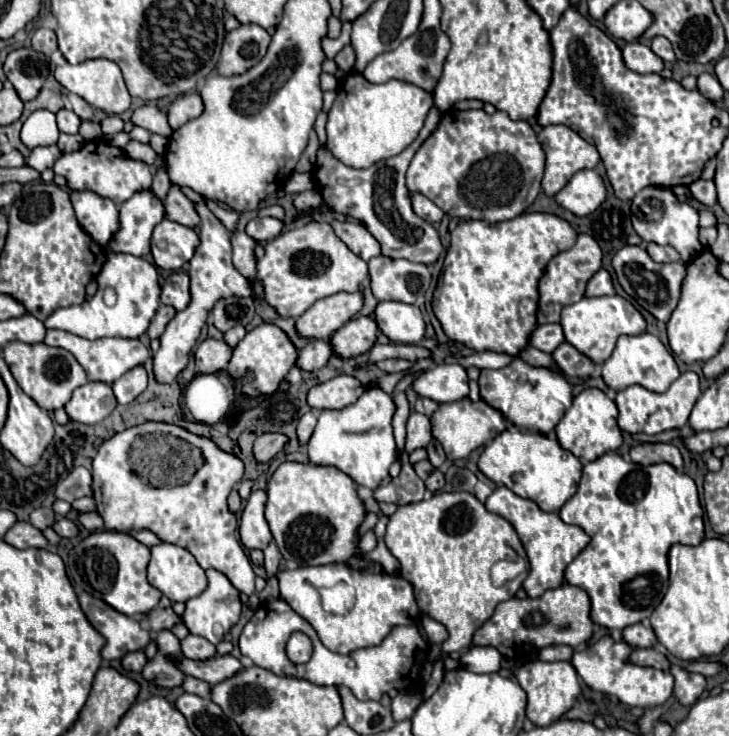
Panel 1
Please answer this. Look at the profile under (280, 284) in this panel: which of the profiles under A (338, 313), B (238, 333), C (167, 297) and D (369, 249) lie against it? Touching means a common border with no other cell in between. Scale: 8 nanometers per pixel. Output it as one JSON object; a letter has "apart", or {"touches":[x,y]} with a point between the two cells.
{"A":{"touches":[326,296]},"B":"apart","C":"apart","D":{"touches":[346,244]}}

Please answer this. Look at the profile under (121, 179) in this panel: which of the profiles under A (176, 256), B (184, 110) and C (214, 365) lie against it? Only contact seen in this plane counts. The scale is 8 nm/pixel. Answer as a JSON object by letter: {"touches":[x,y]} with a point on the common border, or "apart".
{"A":"apart","B":"apart","C":"apart"}

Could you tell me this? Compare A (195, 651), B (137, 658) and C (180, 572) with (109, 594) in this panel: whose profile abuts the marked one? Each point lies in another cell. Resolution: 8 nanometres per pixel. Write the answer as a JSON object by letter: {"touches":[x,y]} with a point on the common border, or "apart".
{"A":"apart","B":"apart","C":{"touches":[147,576]}}

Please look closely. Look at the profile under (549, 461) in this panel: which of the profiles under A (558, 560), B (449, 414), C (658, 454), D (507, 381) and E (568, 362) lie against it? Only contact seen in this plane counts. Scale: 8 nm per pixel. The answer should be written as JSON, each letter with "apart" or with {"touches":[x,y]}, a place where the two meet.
{"A":{"touches":[526,498]},"B":{"touches":[496,435]},"C":"apart","D":{"touches":[530,431]},"E":"apart"}

